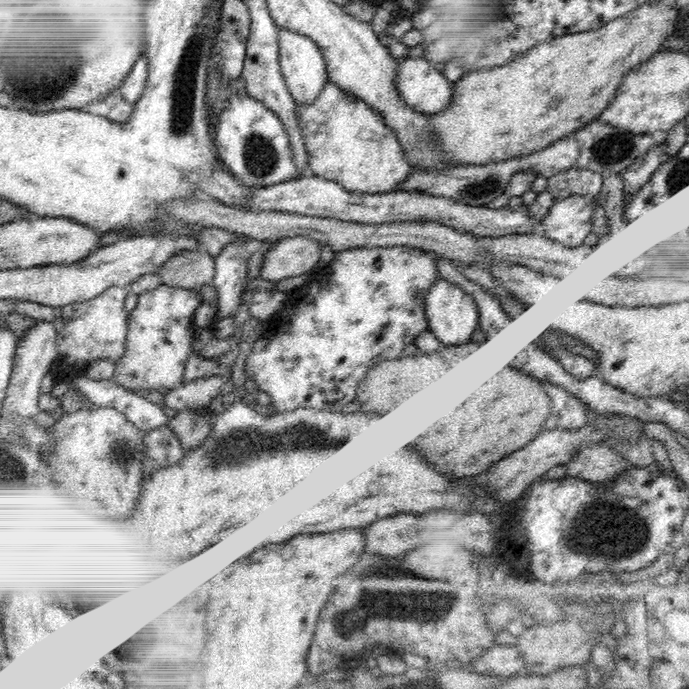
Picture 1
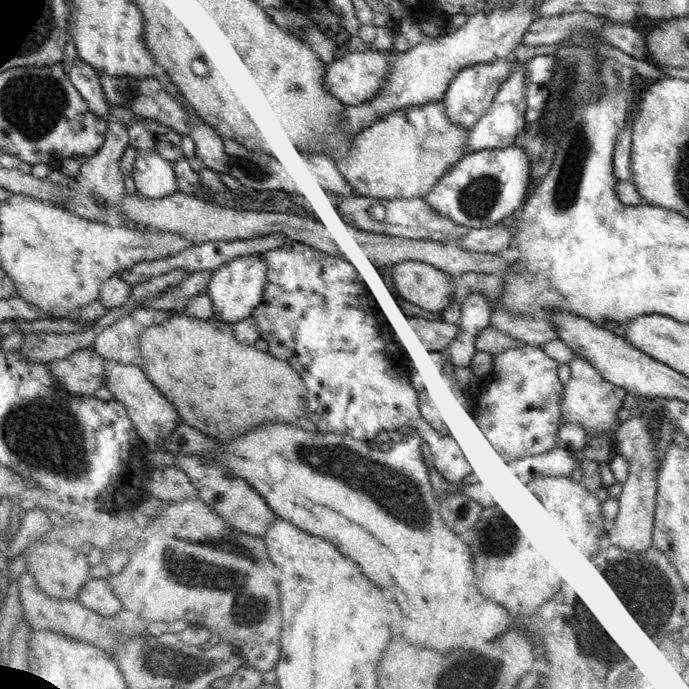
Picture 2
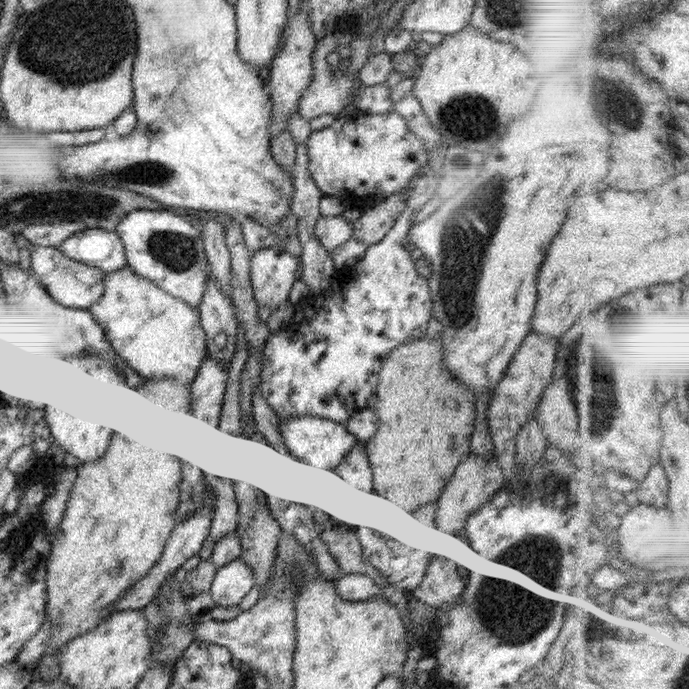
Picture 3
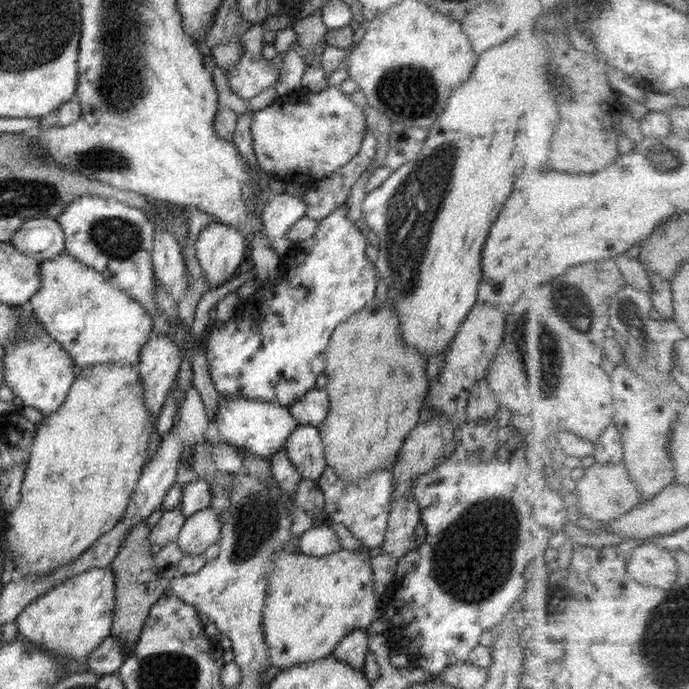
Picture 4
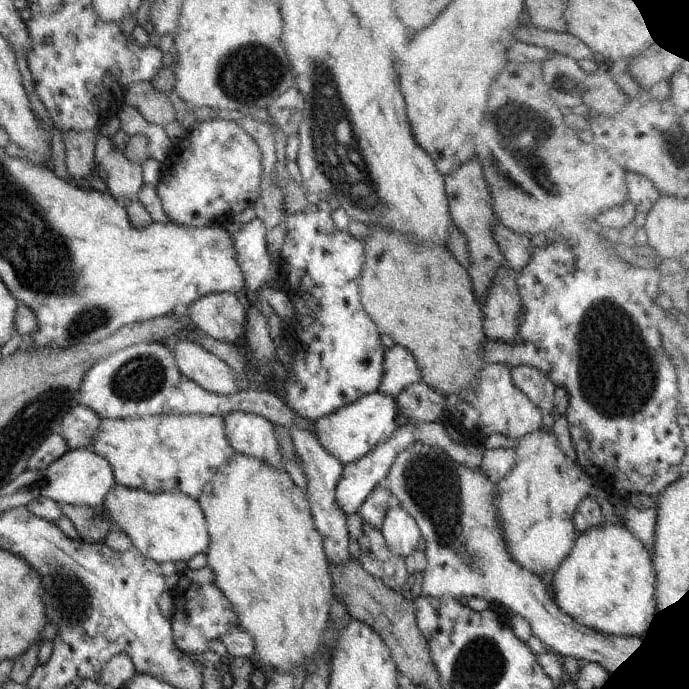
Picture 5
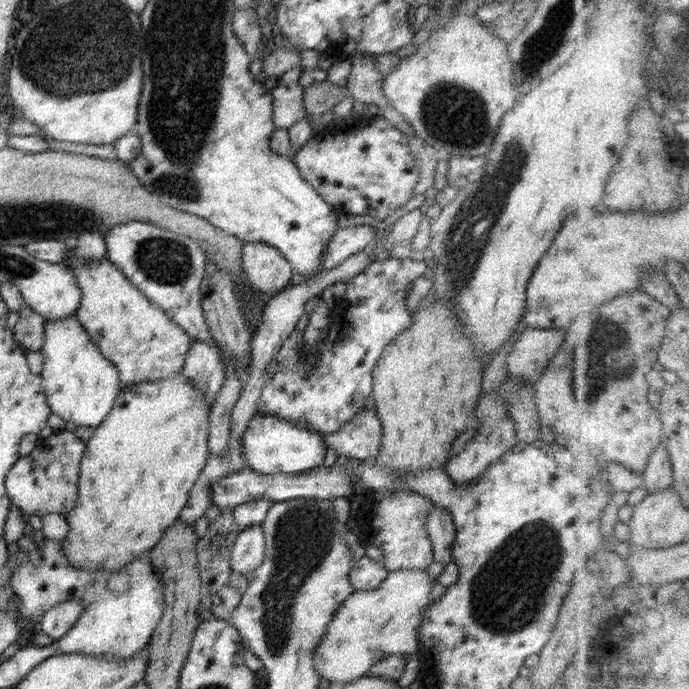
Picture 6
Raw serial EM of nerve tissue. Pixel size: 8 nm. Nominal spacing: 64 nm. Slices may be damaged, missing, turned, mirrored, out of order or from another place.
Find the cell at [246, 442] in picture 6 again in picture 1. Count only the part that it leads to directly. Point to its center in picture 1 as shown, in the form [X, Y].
[453, 317]

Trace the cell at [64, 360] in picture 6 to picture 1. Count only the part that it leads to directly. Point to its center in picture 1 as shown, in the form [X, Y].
[424, 87]

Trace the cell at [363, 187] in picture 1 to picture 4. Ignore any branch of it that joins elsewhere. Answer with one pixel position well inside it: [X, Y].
[99, 324]

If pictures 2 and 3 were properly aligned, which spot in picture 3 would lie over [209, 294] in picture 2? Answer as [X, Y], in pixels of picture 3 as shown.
[339, 469]

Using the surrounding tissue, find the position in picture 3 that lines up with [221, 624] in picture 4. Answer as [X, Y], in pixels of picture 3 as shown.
[256, 669]

